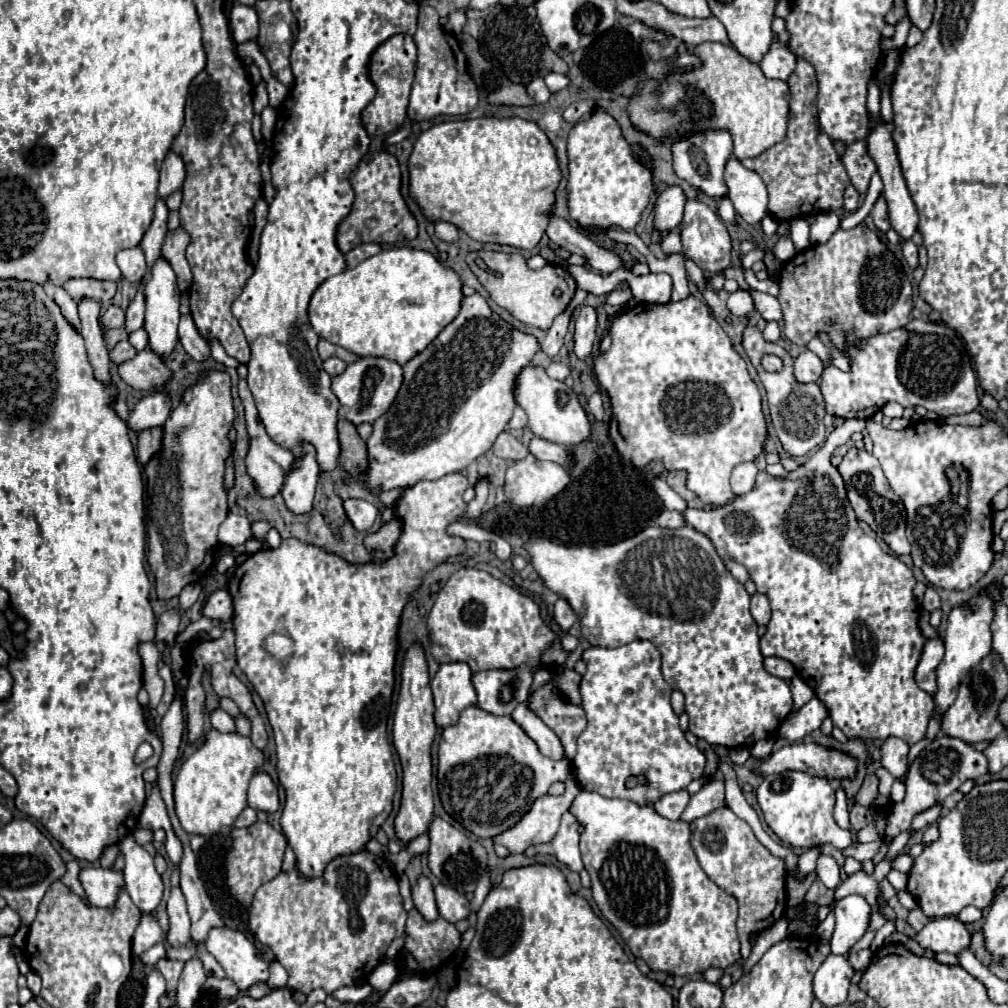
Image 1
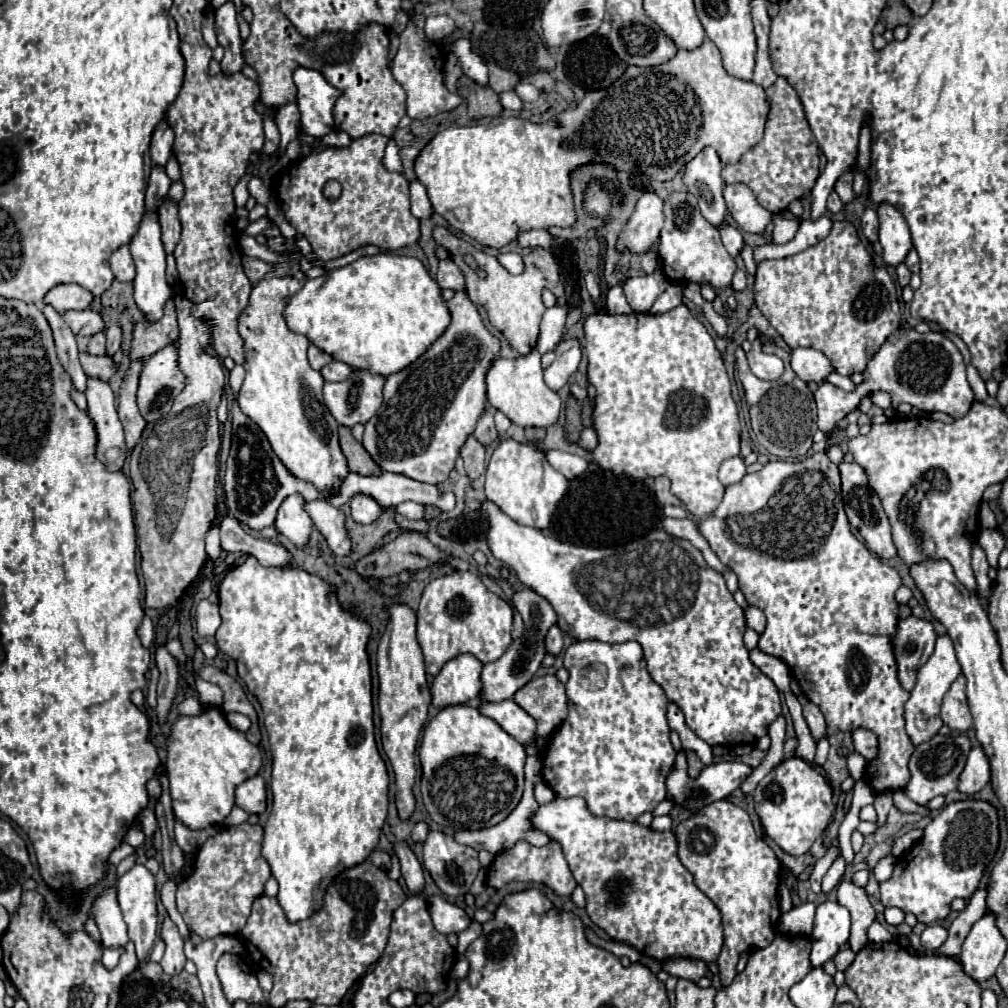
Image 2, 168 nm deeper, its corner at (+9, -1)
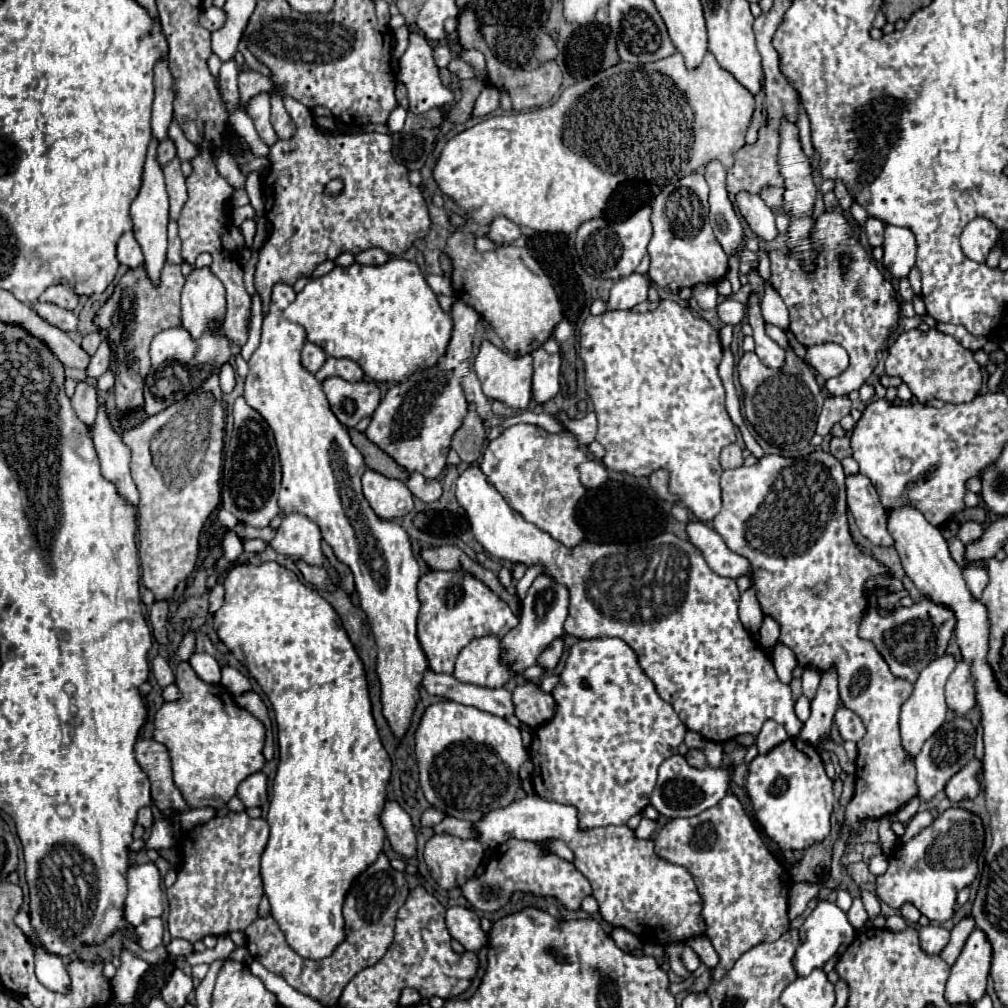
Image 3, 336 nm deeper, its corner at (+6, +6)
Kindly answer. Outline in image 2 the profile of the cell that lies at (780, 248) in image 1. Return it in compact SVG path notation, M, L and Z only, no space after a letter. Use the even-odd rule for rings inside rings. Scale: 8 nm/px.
M775 214L773 216L773 226L775 226L773 234L771 234L773 244L787 244L789 240L793 240L793 236L795 236L795 232L799 228L799 222L797 222L797 218L787 220L781 214Z

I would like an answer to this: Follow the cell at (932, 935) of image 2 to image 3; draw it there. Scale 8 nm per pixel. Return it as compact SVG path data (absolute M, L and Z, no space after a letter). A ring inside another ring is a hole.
M936 923L920 927L918 933L920 933L920 947L928 955L938 955L950 941L950 931Z

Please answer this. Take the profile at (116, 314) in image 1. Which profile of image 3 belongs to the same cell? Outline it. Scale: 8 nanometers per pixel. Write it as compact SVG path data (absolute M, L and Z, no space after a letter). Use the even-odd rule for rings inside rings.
M36 301L36 303L32 303L30 305L44 321L48 321L50 325L56 325L58 329L62 329L62 331L74 331L76 329L76 325L78 325L78 317L74 315L74 311L66 311L66 309L62 309L62 307L54 307L52 303L40 303L40 301Z

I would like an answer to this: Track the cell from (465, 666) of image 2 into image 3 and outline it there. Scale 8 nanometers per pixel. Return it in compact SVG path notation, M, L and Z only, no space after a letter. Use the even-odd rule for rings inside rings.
M486 635L470 641L458 655L454 675L464 683L474 683L482 687L502 687L516 673L508 663L502 661L502 639L498 635Z

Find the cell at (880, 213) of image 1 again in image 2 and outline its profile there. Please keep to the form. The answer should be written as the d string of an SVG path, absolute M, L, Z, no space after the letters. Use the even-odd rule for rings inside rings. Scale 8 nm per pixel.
M867 208L867 210L863 212L861 228L863 228L863 234L867 236L867 240L869 240L869 242L877 242L879 220L877 220L877 212L875 212L875 208Z

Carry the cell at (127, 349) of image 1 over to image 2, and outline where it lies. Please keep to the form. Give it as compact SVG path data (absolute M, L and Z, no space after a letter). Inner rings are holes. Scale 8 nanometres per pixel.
M99 332L95 336L91 336L91 342L89 342L89 354L105 354L105 334Z

